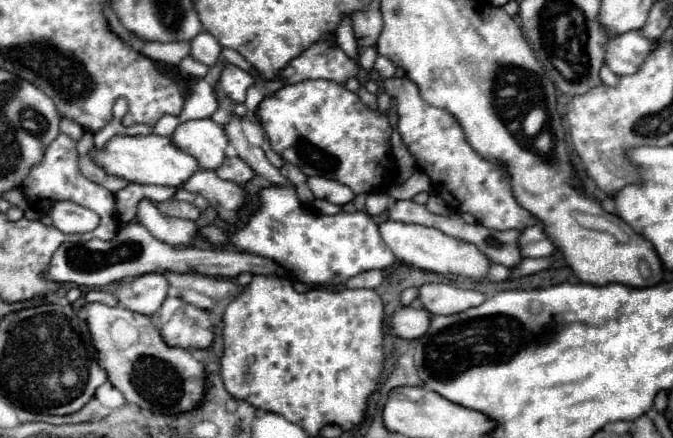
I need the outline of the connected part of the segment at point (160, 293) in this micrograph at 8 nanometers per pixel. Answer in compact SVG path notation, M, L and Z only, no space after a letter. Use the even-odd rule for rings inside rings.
M145 273L131 281L119 281L115 297L119 305L141 315L153 315L167 297L169 283L163 273Z

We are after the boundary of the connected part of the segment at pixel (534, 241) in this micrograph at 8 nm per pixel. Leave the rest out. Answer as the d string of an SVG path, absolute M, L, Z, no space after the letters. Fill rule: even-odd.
M541 223L523 229L517 243L519 243L523 257L549 257L549 255L553 255L553 243L543 233Z

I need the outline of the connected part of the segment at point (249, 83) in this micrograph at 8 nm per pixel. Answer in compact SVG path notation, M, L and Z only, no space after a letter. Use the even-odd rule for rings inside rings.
M223 61L223 71L217 83L217 89L221 95L227 95L233 103L243 103L245 93L249 87L253 87L257 81L249 71L243 71L227 61Z

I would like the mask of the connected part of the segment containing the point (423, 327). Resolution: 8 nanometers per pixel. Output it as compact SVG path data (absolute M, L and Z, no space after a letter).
M401 307L389 317L389 329L393 337L401 339L419 339L427 331L429 325L429 313L423 309L413 307Z

